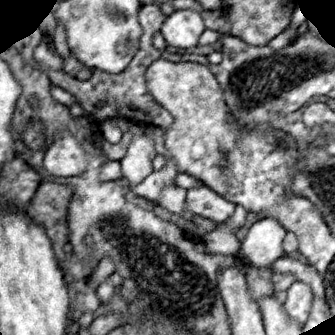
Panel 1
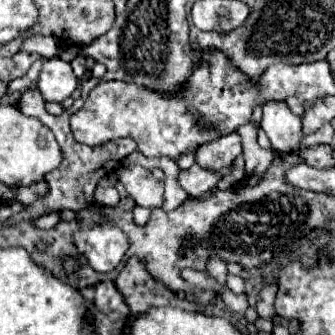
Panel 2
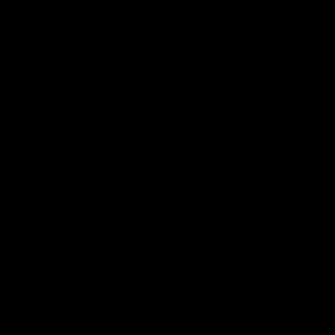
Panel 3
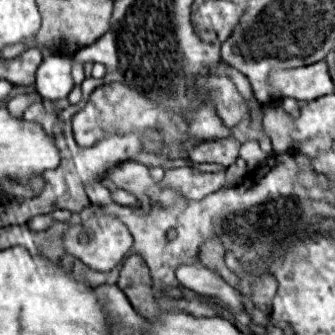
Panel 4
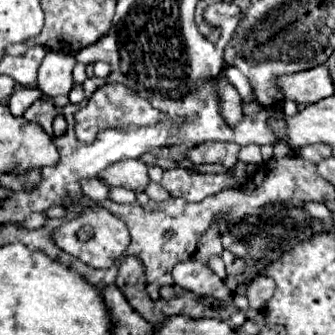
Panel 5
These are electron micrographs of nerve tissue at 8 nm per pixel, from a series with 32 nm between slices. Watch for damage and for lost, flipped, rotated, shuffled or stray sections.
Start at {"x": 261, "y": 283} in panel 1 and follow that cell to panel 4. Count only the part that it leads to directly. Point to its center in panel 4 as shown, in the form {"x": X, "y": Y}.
{"x": 328, "y": 163}

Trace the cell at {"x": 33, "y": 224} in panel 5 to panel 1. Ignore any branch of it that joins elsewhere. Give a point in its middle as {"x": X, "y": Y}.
{"x": 67, "y": 99}

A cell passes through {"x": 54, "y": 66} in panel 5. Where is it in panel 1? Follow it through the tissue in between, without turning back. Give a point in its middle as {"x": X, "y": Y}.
{"x": 182, "y": 29}

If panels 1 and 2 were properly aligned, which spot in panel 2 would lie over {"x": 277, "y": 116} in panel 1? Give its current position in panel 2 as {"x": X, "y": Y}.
{"x": 182, "y": 47}

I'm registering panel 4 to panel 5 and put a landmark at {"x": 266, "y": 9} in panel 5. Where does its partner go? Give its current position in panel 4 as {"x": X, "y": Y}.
{"x": 262, "y": 7}

